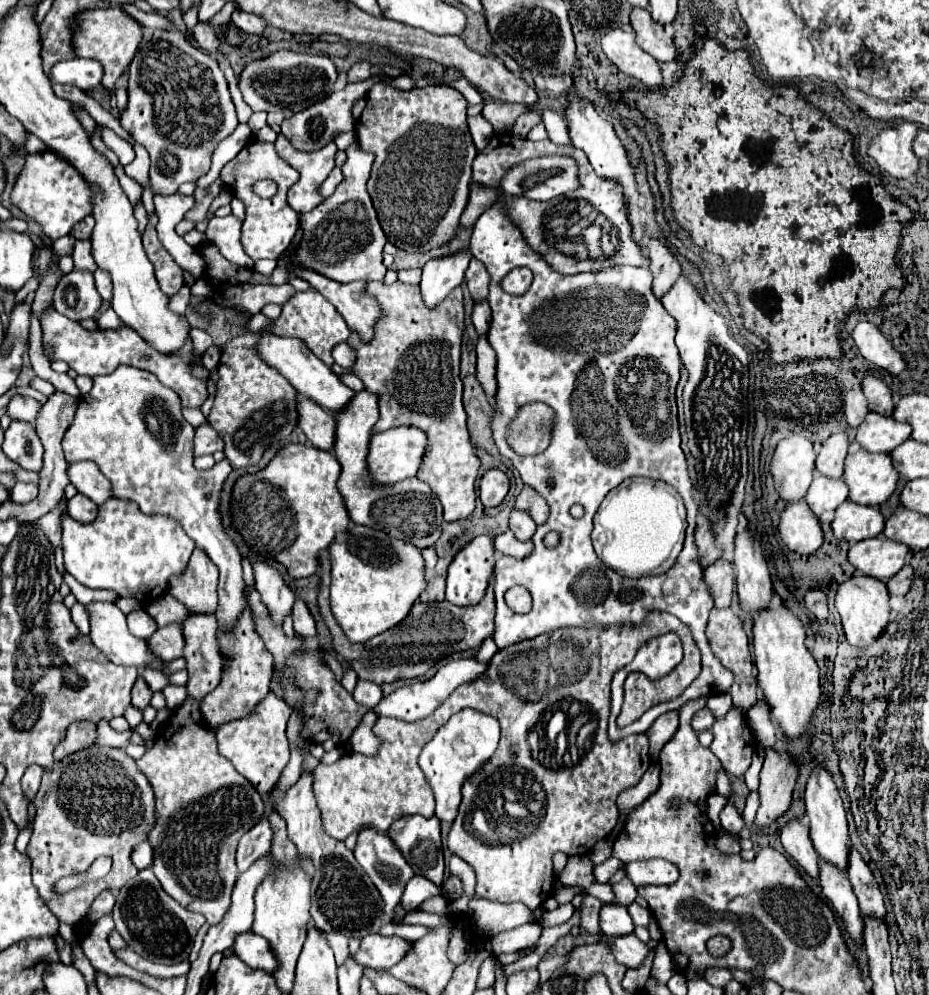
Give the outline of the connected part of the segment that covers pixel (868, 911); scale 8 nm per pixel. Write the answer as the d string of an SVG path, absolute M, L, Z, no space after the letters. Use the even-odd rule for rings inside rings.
M852 848L850 860L848 860L848 878L852 882L854 894L858 896L858 904L862 910L862 916L874 916L876 920L886 918L884 900L880 894L880 888L870 872L870 868L864 864L860 854Z

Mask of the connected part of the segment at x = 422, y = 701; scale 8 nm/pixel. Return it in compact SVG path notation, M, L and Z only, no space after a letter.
M456 660L456 662L448 662L446 666L442 666L434 678L426 680L426 682L416 682L410 686L402 686L398 690L394 690L390 696L384 696L380 700L380 704L374 708L374 712L378 716L390 716L390 718L398 718L398 720L406 720L406 722L416 722L422 720L438 708L438 704L442 704L446 700L446 696L458 688L462 682L470 682L476 676L482 676L486 672L486 666L478 664L476 660Z

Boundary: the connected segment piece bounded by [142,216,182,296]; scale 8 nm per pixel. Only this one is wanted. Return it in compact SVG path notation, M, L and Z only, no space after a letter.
M156 216L150 218L142 242L150 262L154 264L154 274L162 292L166 296L174 296L182 288L182 268L172 260L172 256L164 250L164 246L156 238Z

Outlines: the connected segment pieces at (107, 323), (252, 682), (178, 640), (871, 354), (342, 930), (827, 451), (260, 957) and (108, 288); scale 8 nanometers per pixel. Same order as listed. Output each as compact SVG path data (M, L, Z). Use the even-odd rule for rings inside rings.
M108 308L106 312L102 312L102 316L98 318L98 326L102 328L102 330L108 330L108 328L120 328L120 326L124 326L124 322L116 316L116 312L112 310L112 308Z
M248 608L230 634L218 632L218 642L220 642L220 652L228 658L228 664L218 688L214 688L214 692L210 692L208 696L200 700L202 718L208 724L212 724L212 718L214 718L214 724L224 724L230 720L240 720L240 718L250 716L250 712L254 712L254 708L268 696L270 680L274 672L272 656L264 648L262 638L254 632L254 624L252 624Z
M178 624L160 628L146 640L146 644L150 644L150 652L154 652L154 656L158 656L158 660L162 660L162 662L180 658L182 650L184 650L182 628Z
M858 322L852 330L852 340L858 346L860 354L878 368L894 376L906 368L904 358L894 350L894 346L884 338L884 334L874 324Z
M302 774L286 794L272 792L272 798L276 810L288 824L288 836L296 844L298 858L310 860L316 868L310 890L310 914L314 918L314 924L324 932L338 932L348 938L364 938L366 934L378 932L384 920L382 898L366 872L362 872L352 850L348 850L342 840L326 836L320 820L320 810L312 794L312 776Z
M846 432L832 434L824 444L816 458L816 470L830 478L840 478L844 472L844 458L848 452L848 436Z
M254 932L238 934L234 938L232 950L242 962L246 962L252 968L274 972L278 966L278 962L274 958L274 954L270 952L270 946L266 944L266 940L262 940L262 936L256 936Z
M98 268L94 272L96 288L103 301L110 302L112 299L112 281L108 272Z

